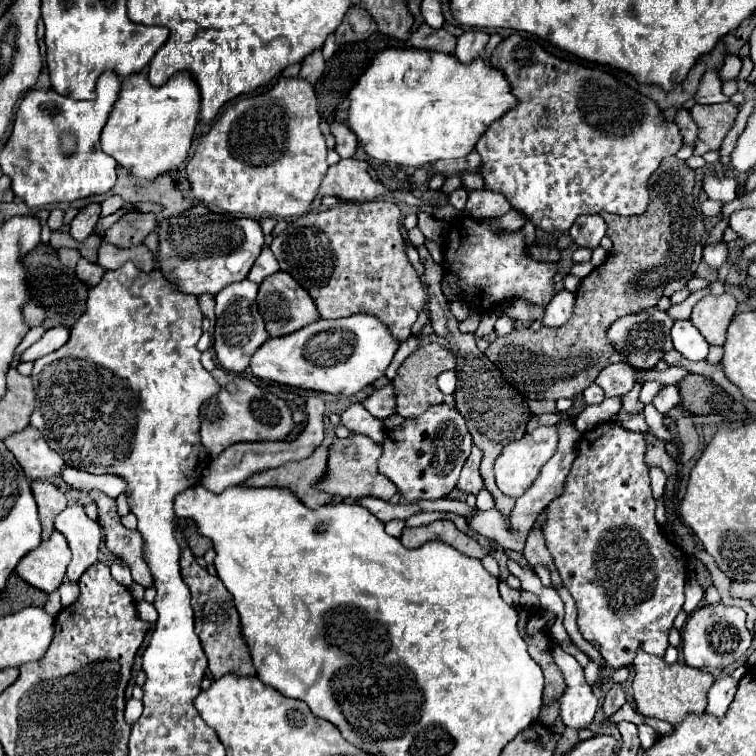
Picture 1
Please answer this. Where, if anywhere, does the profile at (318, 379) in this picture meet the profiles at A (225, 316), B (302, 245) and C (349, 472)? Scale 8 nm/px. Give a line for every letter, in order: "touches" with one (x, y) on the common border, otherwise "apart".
A: touches (255, 352)
B: touches (371, 315)
C: apart

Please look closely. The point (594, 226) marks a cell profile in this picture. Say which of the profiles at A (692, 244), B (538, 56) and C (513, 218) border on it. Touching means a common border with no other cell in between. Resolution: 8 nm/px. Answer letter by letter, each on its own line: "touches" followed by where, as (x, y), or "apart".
A: touches (604, 222)
B: touches (581, 215)
C: apart

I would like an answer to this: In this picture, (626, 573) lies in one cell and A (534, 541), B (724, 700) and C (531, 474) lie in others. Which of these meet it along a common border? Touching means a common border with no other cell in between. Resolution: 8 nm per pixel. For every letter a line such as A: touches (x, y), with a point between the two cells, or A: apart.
A: touches (550, 554)
B: apart
C: apart

